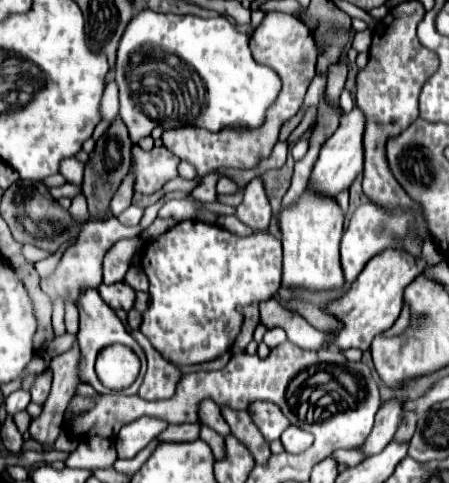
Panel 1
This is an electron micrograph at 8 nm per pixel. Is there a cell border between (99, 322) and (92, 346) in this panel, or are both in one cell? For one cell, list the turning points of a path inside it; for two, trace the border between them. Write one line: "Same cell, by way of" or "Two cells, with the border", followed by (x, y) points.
Same cell, by way of (97, 334)

